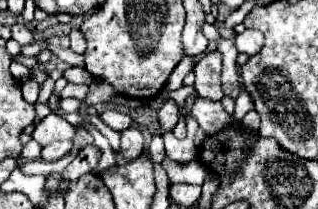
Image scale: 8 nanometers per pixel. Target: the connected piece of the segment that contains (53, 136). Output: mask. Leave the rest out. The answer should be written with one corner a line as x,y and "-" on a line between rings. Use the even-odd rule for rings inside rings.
50,113
48,117
44,117
32,131
32,139
38,141
42,147
52,143
52,141
64,141
64,139
72,139
74,137
74,127
60,115

